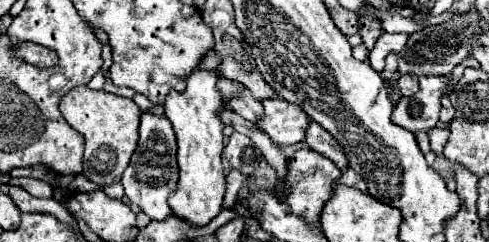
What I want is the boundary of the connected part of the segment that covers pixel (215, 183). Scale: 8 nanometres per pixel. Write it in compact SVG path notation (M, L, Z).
M193 70L187 78L185 92L171 92L165 100L165 116L171 120L177 136L179 180L177 190L171 192L169 206L173 214L191 226L209 224L219 212L225 196L225 172L221 164L223 150L223 122L219 118L223 100L217 92L219 76L215 72Z

